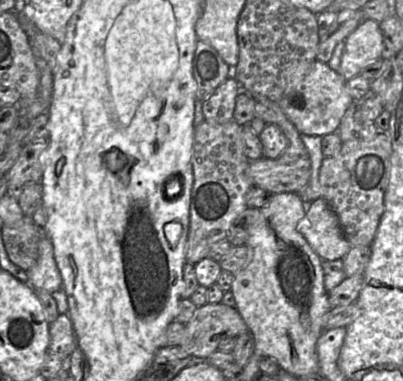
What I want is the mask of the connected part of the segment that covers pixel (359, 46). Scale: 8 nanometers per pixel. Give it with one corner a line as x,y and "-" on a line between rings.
364,20
345,39
338,73
348,81
373,61
383,57
384,41
379,23

